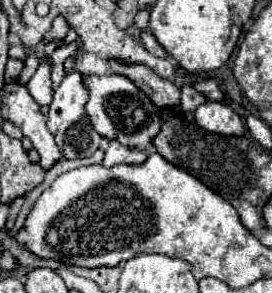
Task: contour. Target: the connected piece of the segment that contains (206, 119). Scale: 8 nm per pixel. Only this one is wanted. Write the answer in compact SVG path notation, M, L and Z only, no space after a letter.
M204 102L196 108L194 120L198 128L212 134L224 134L224 136L244 136L246 128L242 118L226 104L220 102Z

